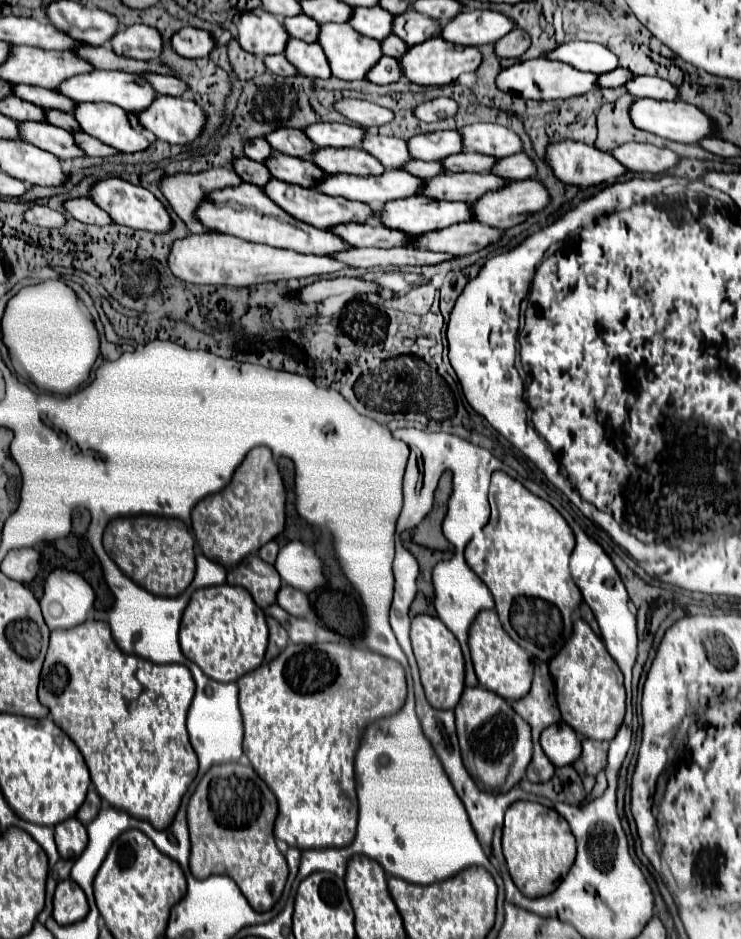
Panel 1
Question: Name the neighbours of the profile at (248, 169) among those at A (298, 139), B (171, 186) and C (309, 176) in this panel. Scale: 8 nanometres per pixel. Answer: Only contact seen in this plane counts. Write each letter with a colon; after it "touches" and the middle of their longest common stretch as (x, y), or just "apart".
A: apart
B: touches (236, 174)
C: touches (267, 169)

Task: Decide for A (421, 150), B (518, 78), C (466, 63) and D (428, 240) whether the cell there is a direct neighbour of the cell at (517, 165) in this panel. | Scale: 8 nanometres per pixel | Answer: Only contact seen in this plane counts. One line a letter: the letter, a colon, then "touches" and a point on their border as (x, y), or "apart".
A: apart
B: apart
C: apart
D: apart

